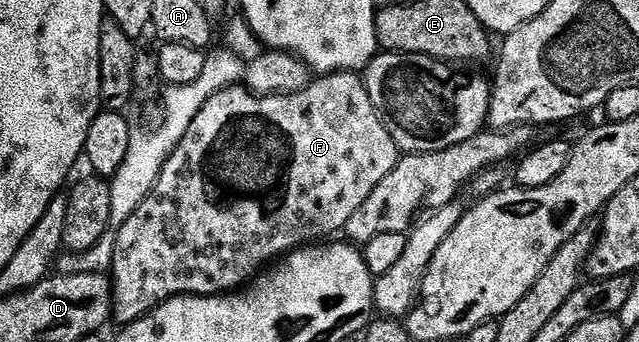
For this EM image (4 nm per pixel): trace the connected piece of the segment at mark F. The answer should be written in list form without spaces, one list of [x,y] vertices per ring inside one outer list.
[[[329,72],[316,78],[313,84],[312,81],[305,83],[302,91],[285,96],[257,96],[247,86],[235,86],[216,92],[214,98],[210,98],[210,102],[206,102],[206,106],[198,110],[198,118],[190,122],[190,130],[186,130],[182,142],[178,142],[170,158],[162,166],[154,190],[116,232],[116,246],[110,269],[114,297],[112,320],[120,326],[132,324],[160,304],[173,300],[175,296],[219,296],[231,293],[247,285],[261,269],[271,265],[277,258],[294,252],[301,246],[335,237],[332,236],[335,232],[343,233],[350,218],[354,218],[354,210],[358,210],[358,206],[362,206],[362,202],[370,198],[374,186],[378,186],[378,182],[382,182],[382,178],[386,178],[386,174],[394,170],[401,155],[390,130],[386,130],[378,110],[374,110],[374,102],[370,102],[363,75],[354,72]]]

